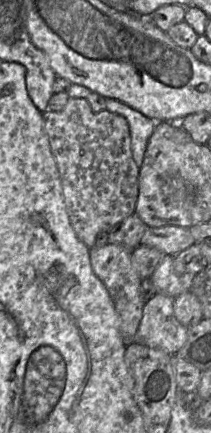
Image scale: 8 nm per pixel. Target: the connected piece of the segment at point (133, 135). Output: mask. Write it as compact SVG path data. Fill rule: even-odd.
M112 98L106 99L106 107L108 111L123 116L128 122L132 155L136 165L141 167L148 141L157 122Z

